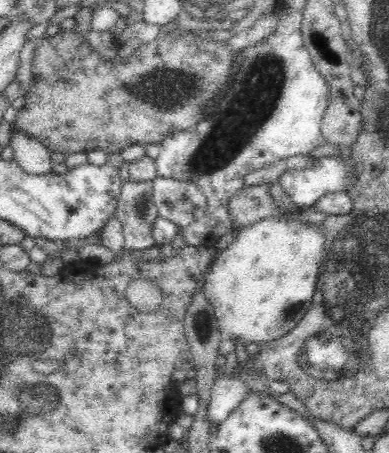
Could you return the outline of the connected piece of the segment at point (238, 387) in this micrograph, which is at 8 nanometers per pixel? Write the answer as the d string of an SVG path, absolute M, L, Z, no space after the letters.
M237 376L218 378L211 388L211 398L207 407L207 415L211 424L219 425L248 394L246 384Z

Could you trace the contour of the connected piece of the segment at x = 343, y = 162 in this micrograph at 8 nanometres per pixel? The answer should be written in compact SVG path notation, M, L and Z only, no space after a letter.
M320 157L306 169L284 172L278 182L296 206L303 210L312 208L321 196L346 190L350 170L350 157Z

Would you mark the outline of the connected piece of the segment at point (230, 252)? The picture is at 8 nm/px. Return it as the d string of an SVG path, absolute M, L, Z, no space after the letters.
M285 211L281 216L263 218L242 227L238 237L217 254L202 284L206 299L214 307L218 329L224 340L238 339L242 344L256 342L259 346L269 340L279 339L290 332L307 313L314 294L314 284L319 275L324 255L325 235L320 225L310 225L296 219L296 214Z

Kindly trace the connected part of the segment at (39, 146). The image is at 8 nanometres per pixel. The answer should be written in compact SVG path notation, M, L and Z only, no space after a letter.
M11 128L13 159L26 174L53 174L50 151L37 139L32 138L23 130Z

